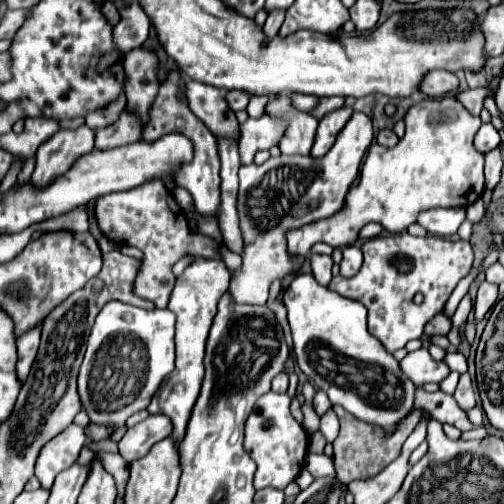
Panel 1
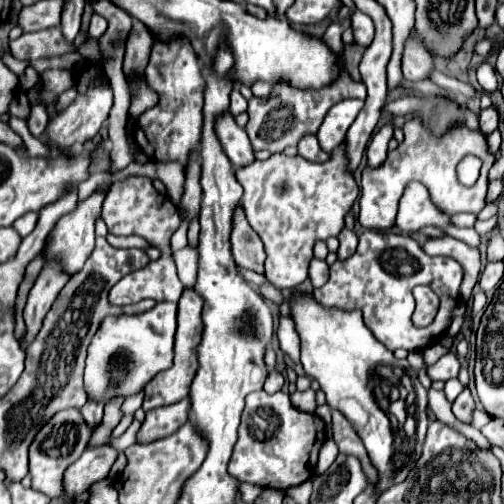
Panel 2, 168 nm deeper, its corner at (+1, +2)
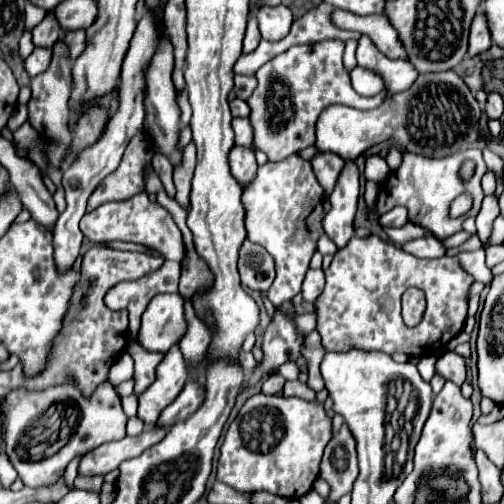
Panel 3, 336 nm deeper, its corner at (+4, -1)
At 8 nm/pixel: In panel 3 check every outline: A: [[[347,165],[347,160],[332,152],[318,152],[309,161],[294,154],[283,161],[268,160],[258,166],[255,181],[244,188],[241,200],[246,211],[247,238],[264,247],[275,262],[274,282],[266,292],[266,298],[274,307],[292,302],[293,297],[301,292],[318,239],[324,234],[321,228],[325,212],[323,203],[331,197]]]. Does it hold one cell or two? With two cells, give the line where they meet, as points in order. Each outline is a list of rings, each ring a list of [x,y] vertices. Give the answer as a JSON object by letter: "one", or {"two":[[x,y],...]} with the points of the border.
{"A":{"two":[[311,160],[310,164],[313,172],[326,198]]}}

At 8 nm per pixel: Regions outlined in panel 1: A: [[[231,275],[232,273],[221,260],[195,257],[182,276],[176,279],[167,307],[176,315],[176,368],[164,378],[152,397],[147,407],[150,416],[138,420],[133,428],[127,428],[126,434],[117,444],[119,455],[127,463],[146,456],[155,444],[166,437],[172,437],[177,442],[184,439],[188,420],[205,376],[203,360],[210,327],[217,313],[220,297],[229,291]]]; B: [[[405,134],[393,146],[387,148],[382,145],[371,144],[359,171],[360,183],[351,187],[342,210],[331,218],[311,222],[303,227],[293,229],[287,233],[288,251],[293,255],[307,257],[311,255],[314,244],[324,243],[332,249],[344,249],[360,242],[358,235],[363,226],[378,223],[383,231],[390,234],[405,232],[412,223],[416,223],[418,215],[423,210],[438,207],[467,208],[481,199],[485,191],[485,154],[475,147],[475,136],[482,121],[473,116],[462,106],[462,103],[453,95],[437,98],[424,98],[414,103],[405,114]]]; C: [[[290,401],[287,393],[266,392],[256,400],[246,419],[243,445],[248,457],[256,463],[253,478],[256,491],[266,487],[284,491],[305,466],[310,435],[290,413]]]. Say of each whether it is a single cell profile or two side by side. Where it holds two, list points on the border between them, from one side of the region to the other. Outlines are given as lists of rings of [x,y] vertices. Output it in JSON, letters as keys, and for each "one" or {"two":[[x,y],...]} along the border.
{"A":{"two":[[150,415],[156,413],[165,415],[172,424],[171,436]]},"B":"one","C":"one"}

